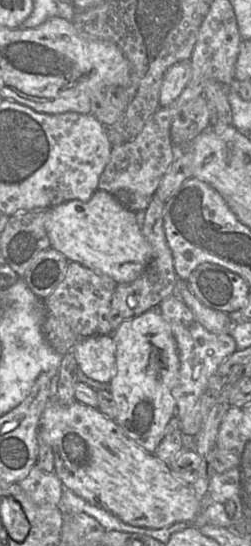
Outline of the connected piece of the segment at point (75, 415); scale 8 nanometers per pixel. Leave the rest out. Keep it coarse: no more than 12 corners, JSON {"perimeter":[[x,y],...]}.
{"perimeter":[[78,401],[39,445],[65,488],[127,524],[193,522],[193,486]]}

